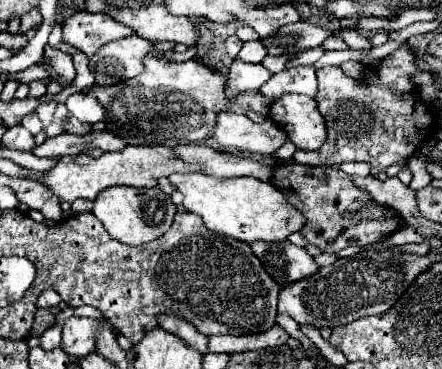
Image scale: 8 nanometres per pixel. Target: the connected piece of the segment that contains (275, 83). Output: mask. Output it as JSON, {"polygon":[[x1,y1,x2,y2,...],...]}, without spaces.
{"polygon":[[293,67,283,69,281,73,272,75,271,79,261,87,261,93,271,101,279,99,285,93,303,93,311,99,317,99,317,79,313,67]]}

